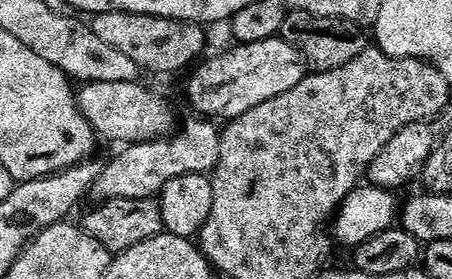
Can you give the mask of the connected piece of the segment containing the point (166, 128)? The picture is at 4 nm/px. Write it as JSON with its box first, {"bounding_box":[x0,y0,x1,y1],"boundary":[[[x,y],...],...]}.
{"bounding_box":[77,81,174,143],"boundary":[[[138,81],[128,83],[83,84],[77,90],[78,106],[99,138],[122,143],[160,141],[174,132],[174,113],[154,93],[149,93]]]}

